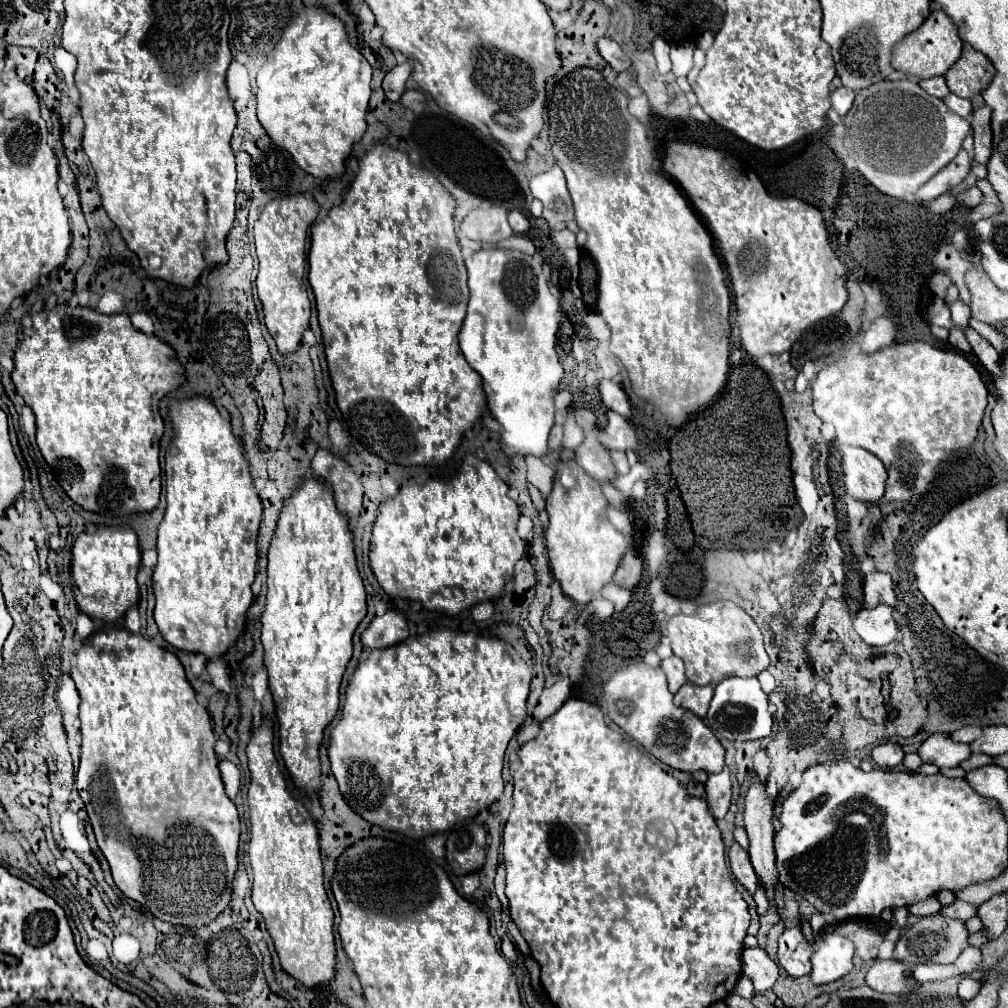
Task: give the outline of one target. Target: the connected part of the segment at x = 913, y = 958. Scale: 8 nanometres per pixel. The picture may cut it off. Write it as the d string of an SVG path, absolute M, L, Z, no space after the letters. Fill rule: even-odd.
M930 915L930 917L922 917L918 923L914 923L912 927L904 929L896 949L894 949L894 959L900 959L908 965L918 965L918 963L954 963L956 957L968 947L966 943L968 939L968 931L964 927L962 921L950 919L950 917L942 917L938 915Z

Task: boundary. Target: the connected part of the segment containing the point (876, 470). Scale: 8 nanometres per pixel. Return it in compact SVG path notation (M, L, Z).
M840 447L846 493L858 501L878 501L886 487L886 469L872 453L860 447Z

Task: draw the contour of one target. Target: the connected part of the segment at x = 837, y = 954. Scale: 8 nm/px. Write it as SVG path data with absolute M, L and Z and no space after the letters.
M830 933L820 941L820 947L812 955L812 983L824 985L836 979L842 979L852 971L852 957L854 957L854 943L840 935Z

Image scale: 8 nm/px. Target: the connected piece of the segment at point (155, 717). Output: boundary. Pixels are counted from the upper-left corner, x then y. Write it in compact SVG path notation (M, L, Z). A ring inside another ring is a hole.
M112 627L108 633L96 633L90 637L90 645L82 645L76 655L76 667L72 669L72 679L80 693L80 721L82 721L82 755L80 767L76 773L76 787L86 803L86 811L96 835L96 843L104 857L108 859L112 879L124 897L146 907L156 919L184 925L184 927L206 927L210 925L232 901L232 881L238 869L238 837L240 837L240 819L236 805L224 793L224 783L218 771L218 757L214 753L214 731L208 711L198 703L192 685L184 675L184 667L178 657L162 647L156 647L152 641L146 641L144 635L132 635L126 629Z

